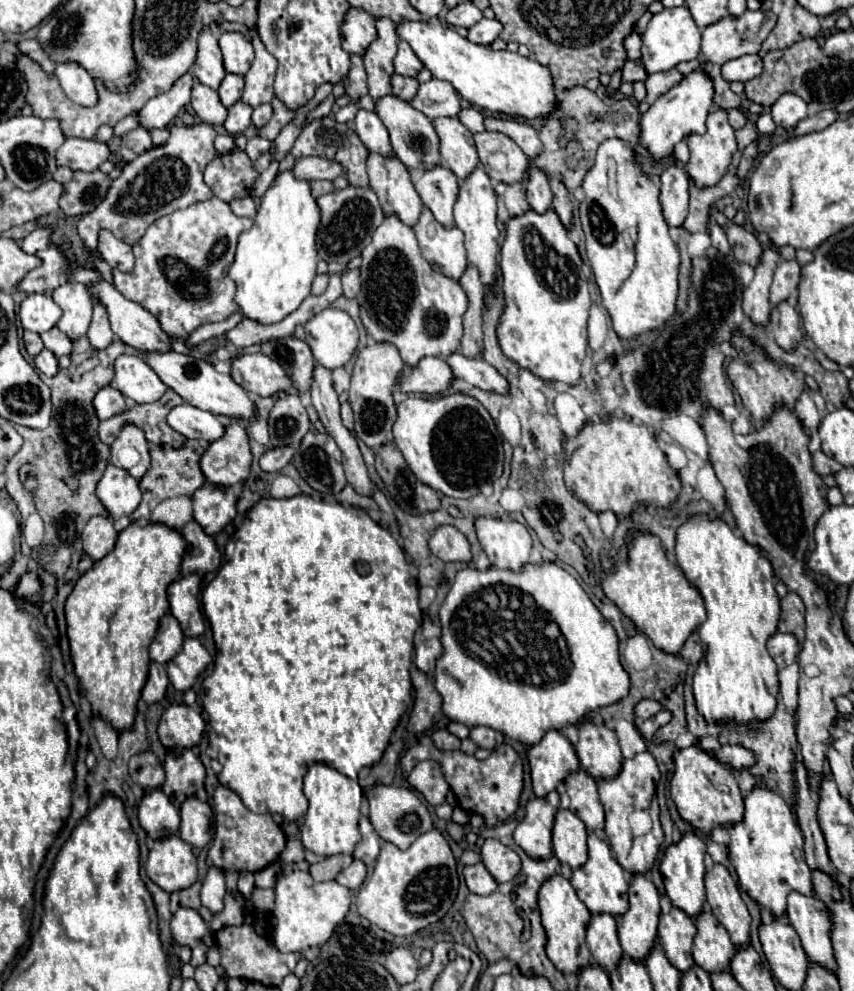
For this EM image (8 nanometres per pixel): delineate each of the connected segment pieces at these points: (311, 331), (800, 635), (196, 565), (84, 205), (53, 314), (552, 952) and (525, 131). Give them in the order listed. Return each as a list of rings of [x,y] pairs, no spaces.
[[[325,308],[323,312],[315,314],[305,324],[305,334],[307,334],[305,342],[311,346],[311,352],[313,352],[315,360],[329,370],[345,366],[349,362],[349,358],[353,356],[353,352],[357,348],[357,342],[359,342],[359,332],[357,332],[355,322],[351,320],[351,316],[347,312],[337,310],[337,308]]]
[[[789,592],[785,598],[781,598],[781,618],[779,618],[777,630],[793,634],[799,640],[799,644],[805,640],[803,612],[805,612],[805,606],[795,592]]]
[[[187,522],[181,530],[179,530],[187,542],[187,550],[181,562],[181,572],[189,574],[189,572],[213,572],[219,568],[221,564],[221,554],[213,542],[213,538],[195,522]]]
[[[99,170],[75,172],[73,180],[63,186],[59,206],[67,216],[85,216],[105,198],[109,184],[111,178]]]
[[[29,294],[21,302],[19,320],[25,330],[37,332],[37,334],[47,332],[57,324],[59,318],[61,318],[61,308],[57,308],[57,304],[45,294]]]
[[[561,874],[549,876],[541,884],[537,904],[539,904],[539,912],[541,912],[541,924],[543,924],[545,934],[547,934],[545,950],[547,950],[549,960],[555,964],[557,970],[575,974],[581,966],[591,962],[591,954],[589,954],[587,944],[585,944],[585,926],[587,926],[587,922],[591,918],[591,912],[577,898],[571,882]]]
[[[489,116],[489,118],[485,118],[485,128],[507,134],[529,156],[529,160],[533,160],[533,156],[537,156],[537,152],[541,152],[541,140],[537,136],[537,130],[525,120]]]

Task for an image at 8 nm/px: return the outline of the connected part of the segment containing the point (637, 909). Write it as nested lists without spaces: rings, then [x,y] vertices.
[[[633,874],[629,882],[629,910],[619,916],[619,942],[627,956],[645,960],[655,944],[659,892],[643,874]]]

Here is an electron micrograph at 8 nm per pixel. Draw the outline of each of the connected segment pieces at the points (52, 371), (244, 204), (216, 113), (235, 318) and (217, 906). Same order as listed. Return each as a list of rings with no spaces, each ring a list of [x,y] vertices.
[[[41,350],[41,352],[33,358],[33,362],[35,362],[35,366],[37,366],[45,376],[49,376],[49,378],[59,372],[59,368],[57,368],[57,358],[55,358],[49,350]]]
[[[243,196],[243,198],[235,198],[231,204],[231,210],[237,214],[237,216],[249,216],[249,218],[255,218],[255,212],[257,212],[257,206],[255,206],[255,200],[253,196]]]
[[[197,80],[193,84],[193,92],[191,92],[191,106],[193,106],[195,114],[207,124],[221,126],[225,122],[227,110],[221,104],[217,92],[213,88],[197,82]]]
[[[235,312],[231,318],[227,318],[225,322],[219,322],[219,324],[203,324],[203,326],[199,326],[193,334],[189,334],[189,338],[187,338],[187,342],[189,344],[201,344],[201,342],[205,342],[205,340],[209,340],[209,338],[215,338],[215,336],[223,336],[229,328],[233,328],[233,324],[237,324],[239,320],[243,320],[243,316],[239,314],[239,312]]]
[[[203,882],[201,888],[201,902],[213,912],[219,914],[223,910],[223,898],[225,898],[226,888],[223,882]]]

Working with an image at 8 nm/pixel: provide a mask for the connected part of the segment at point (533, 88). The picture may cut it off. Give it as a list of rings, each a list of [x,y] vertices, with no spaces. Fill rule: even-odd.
[[[439,18],[419,22],[403,20],[395,30],[397,36],[411,46],[415,56],[423,62],[425,68],[429,68],[435,78],[451,82],[465,100],[479,108],[529,120],[537,116],[549,116],[557,106],[549,70],[525,56],[513,54],[509,50],[495,52],[489,46],[473,44]]]

